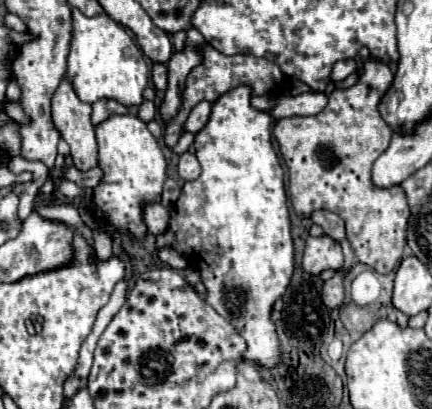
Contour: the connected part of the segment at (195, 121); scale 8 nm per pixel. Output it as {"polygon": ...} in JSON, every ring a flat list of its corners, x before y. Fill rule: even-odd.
{"polygon":[[201,101,199,105,193,107,193,111,189,113,187,121,185,121,185,131,191,131,191,133,199,133,205,123,209,121,209,115,211,115,211,103,209,101]]}

